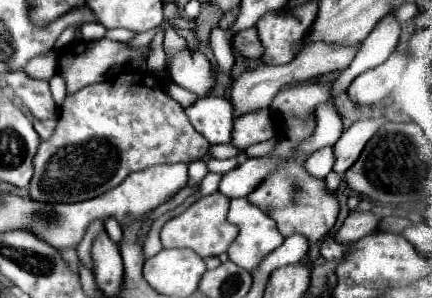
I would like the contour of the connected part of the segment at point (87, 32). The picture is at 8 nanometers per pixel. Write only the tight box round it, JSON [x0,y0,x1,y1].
[80,24,106,40]

